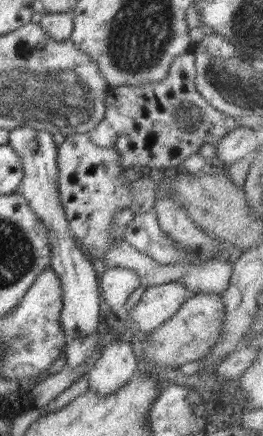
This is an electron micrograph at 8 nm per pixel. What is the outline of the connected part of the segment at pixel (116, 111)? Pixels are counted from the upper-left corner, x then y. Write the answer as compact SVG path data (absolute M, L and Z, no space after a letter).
M191 51L178 55L170 65L165 79L157 83L120 85L106 92L106 116L88 131L93 144L111 147L119 155L122 169L140 168L151 174L181 170L189 156L197 154L205 145L217 146L219 140L239 127L239 120L225 115L211 107L195 87L195 58Z

